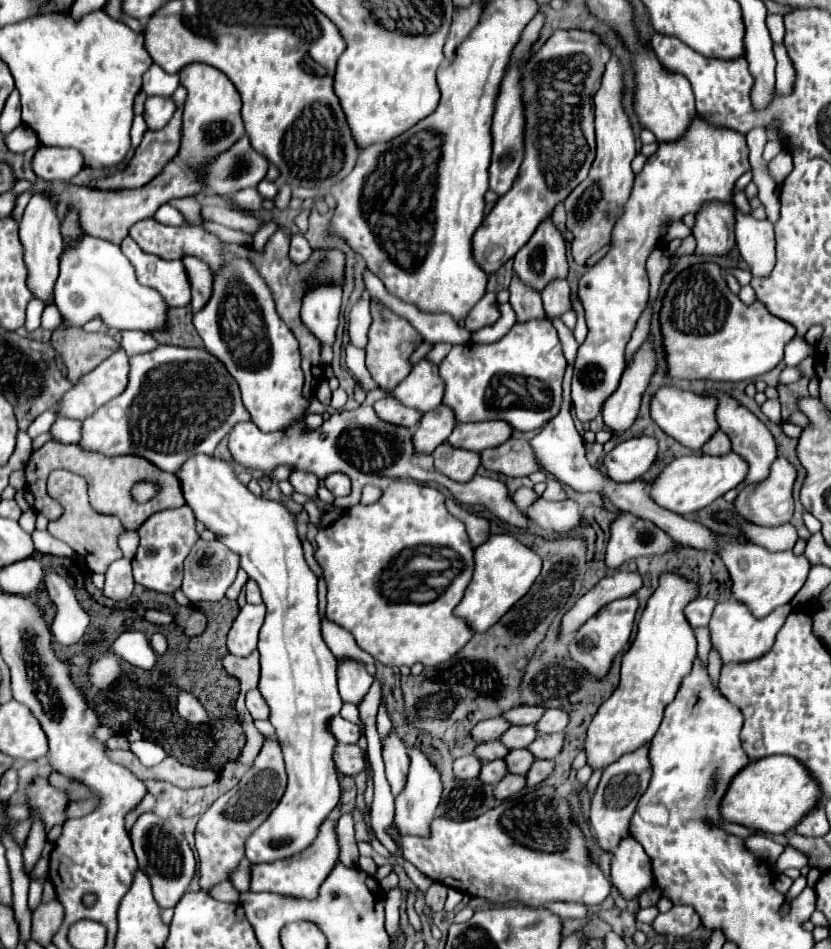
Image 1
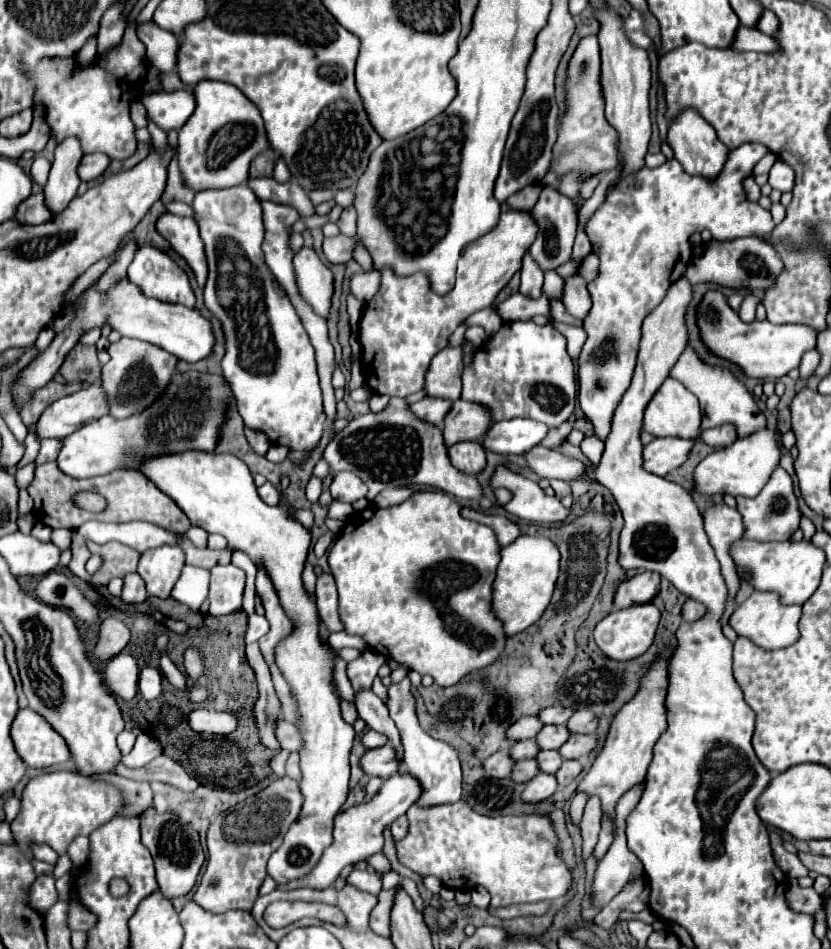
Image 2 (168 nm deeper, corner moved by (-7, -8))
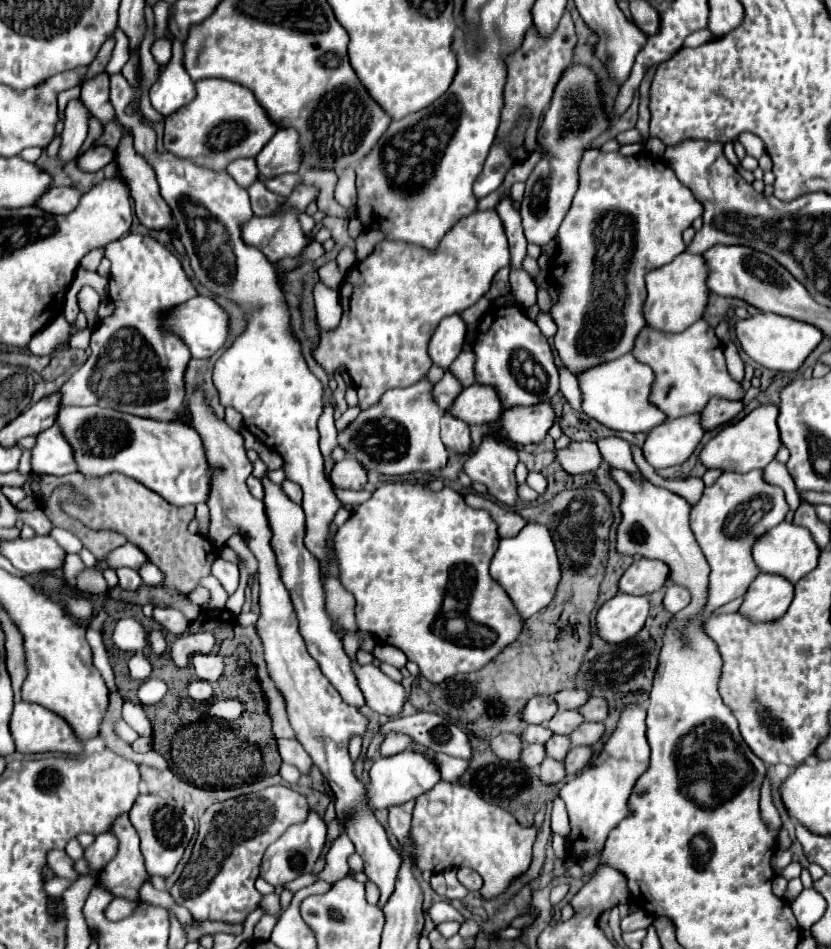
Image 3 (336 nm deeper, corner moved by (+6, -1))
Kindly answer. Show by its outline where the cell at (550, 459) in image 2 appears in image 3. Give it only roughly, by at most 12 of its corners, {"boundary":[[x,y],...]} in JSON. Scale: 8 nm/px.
{"boundary":[[572,442],[556,456],[568,474],[602,464],[596,442]]}

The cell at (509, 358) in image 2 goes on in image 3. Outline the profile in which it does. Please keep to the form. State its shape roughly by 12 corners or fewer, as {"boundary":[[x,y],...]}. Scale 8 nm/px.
{"boundary":[[520,306],[478,328],[476,378],[504,408],[558,392],[546,336]]}

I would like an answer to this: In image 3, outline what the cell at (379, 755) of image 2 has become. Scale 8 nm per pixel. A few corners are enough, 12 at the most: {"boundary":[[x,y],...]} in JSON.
{"boundary":[[390,732],[380,746],[380,756],[394,756],[410,748],[414,740]]}

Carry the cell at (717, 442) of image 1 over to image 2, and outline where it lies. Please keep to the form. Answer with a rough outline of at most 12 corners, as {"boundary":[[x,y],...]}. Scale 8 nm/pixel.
{"boundary":[[733,425],[707,429],[701,439],[709,447],[729,447],[737,435]]}

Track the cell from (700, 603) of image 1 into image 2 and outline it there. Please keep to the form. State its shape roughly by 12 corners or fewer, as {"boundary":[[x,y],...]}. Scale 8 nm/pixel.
{"boundary":[[689,599],[683,607],[683,621],[697,621],[705,605]]}

